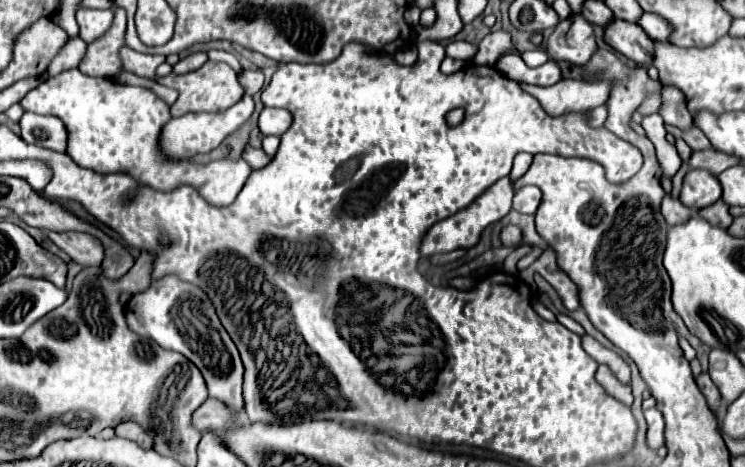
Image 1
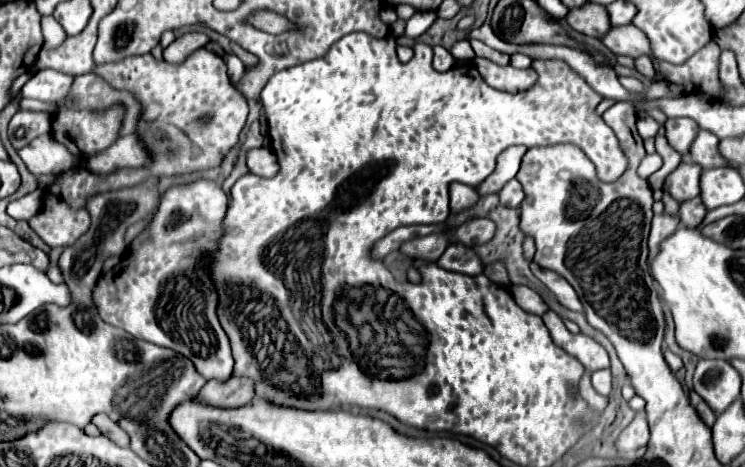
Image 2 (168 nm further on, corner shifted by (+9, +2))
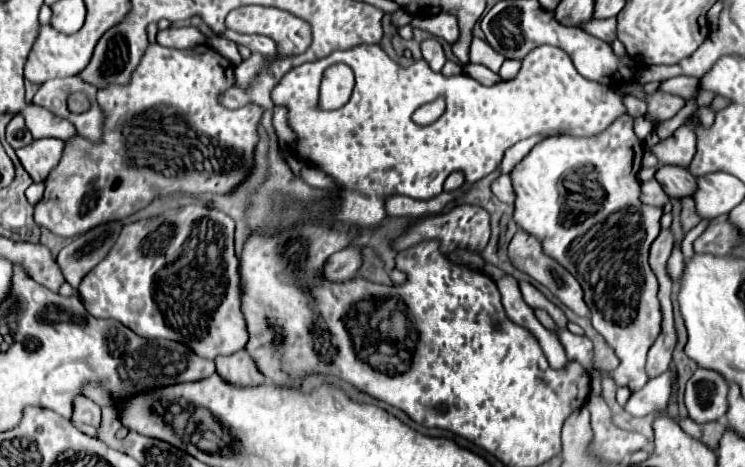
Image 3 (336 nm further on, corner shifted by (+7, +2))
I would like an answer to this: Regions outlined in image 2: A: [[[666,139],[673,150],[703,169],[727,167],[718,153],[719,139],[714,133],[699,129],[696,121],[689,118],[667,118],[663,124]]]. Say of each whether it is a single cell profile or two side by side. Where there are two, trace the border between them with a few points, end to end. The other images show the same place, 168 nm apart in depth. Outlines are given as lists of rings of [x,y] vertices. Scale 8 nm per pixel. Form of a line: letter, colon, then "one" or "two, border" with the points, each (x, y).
A: two, border (699, 129), (690, 145), (688, 156)

